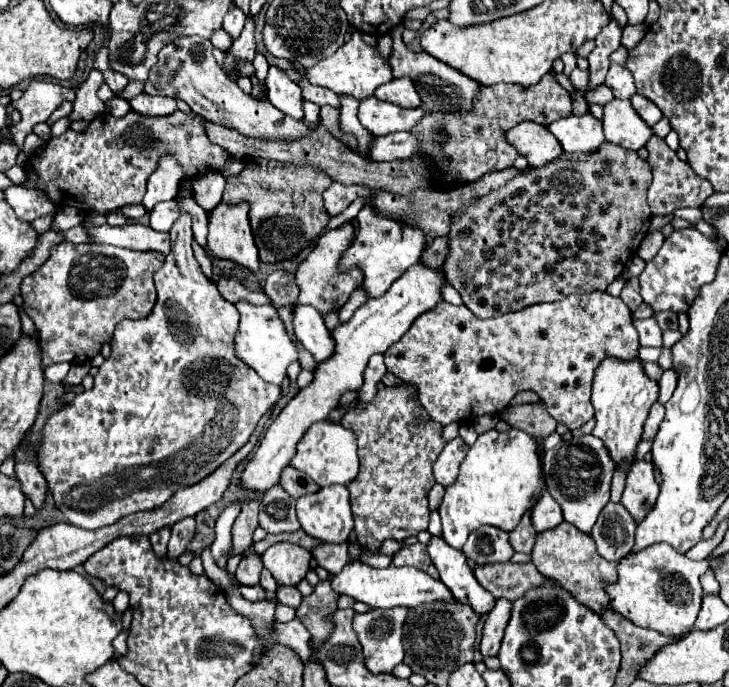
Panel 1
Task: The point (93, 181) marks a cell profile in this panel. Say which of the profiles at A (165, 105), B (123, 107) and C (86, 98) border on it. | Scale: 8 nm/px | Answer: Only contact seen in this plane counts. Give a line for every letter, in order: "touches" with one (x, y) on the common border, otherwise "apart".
A: touches (152, 115)
B: touches (119, 116)
C: touches (97, 115)

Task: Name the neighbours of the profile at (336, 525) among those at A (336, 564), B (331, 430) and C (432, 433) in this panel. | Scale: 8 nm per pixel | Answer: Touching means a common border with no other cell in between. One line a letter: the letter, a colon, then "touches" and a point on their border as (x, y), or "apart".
A: touches (333, 543)
B: touches (334, 484)
C: touches (351, 507)

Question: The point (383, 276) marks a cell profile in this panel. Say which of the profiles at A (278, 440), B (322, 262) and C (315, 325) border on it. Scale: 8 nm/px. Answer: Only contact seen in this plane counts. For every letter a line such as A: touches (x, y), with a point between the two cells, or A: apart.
A: touches (395, 281)
B: touches (352, 266)
C: apart

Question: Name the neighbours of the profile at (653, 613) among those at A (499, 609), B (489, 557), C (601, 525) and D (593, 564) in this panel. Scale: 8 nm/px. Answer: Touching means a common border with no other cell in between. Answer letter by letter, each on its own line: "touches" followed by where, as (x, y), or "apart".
A: apart
B: apart
C: touches (623, 556)
D: touches (610, 582)

